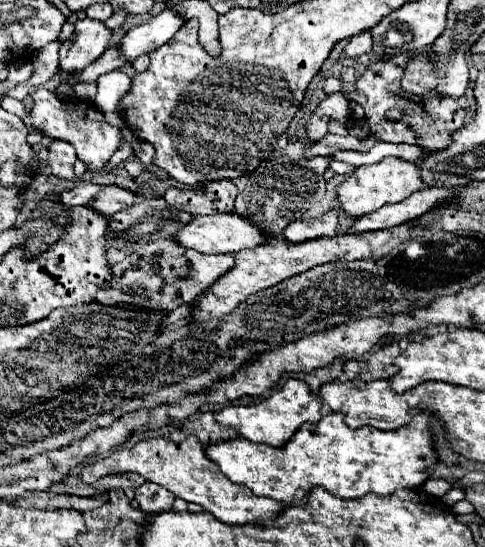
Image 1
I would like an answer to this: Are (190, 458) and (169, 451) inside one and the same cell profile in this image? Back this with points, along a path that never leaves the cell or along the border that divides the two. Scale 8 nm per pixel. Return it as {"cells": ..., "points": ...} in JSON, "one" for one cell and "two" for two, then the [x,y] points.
{"cells":"one","points":[[178,458]]}

